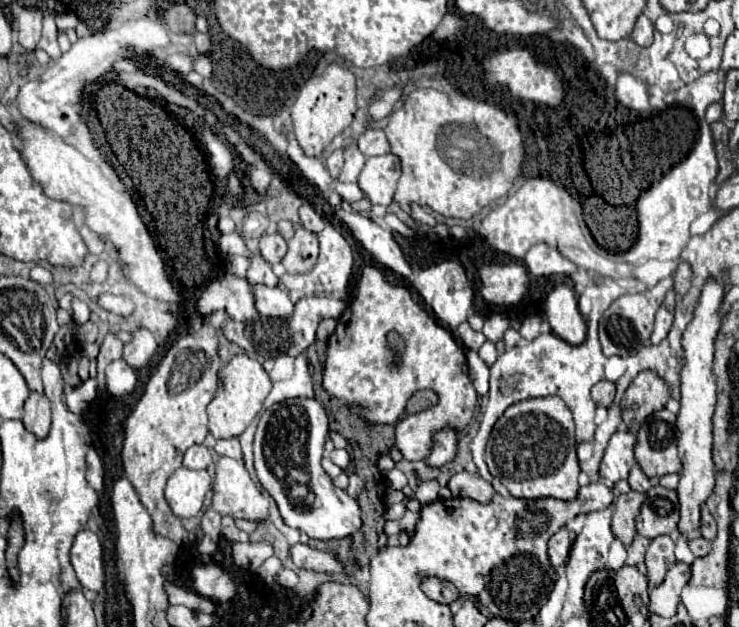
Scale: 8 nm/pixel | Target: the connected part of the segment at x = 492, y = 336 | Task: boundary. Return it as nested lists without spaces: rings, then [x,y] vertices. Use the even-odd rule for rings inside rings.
[[[494,314],[494,316],[486,318],[484,328],[482,328],[482,334],[486,336],[486,340],[490,340],[492,344],[496,344],[496,342],[502,340],[502,336],[504,336],[504,332],[506,332],[508,326],[510,326],[510,322],[508,322],[506,316]]]

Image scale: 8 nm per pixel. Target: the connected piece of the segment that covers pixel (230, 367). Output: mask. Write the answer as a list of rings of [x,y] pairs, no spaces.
[[[246,354],[234,356],[228,364],[222,366],[220,374],[222,374],[222,390],[218,390],[214,402],[210,402],[208,406],[208,418],[210,418],[208,430],[216,440],[240,436],[254,420],[254,416],[260,412],[266,396],[272,390],[270,376],[262,368],[262,364],[254,358],[248,358]]]

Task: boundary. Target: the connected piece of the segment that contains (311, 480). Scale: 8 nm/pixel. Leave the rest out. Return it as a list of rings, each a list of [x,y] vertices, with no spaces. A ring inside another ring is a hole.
[[[292,398],[274,404],[262,414],[254,438],[254,468],[262,488],[274,498],[282,520],[290,528],[306,532],[316,540],[346,538],[362,526],[358,502],[344,490],[338,492],[320,466],[326,434],[328,416],[322,404],[316,398]]]

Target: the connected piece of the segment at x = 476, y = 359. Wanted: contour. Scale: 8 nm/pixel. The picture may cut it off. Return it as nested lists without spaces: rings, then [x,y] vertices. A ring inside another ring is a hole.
[[[468,350],[466,352],[466,358],[468,358],[468,362],[472,362],[472,382],[474,382],[474,388],[476,388],[476,392],[480,396],[484,396],[488,392],[488,376],[490,376],[490,370],[480,360],[480,356],[478,356],[476,350]]]

